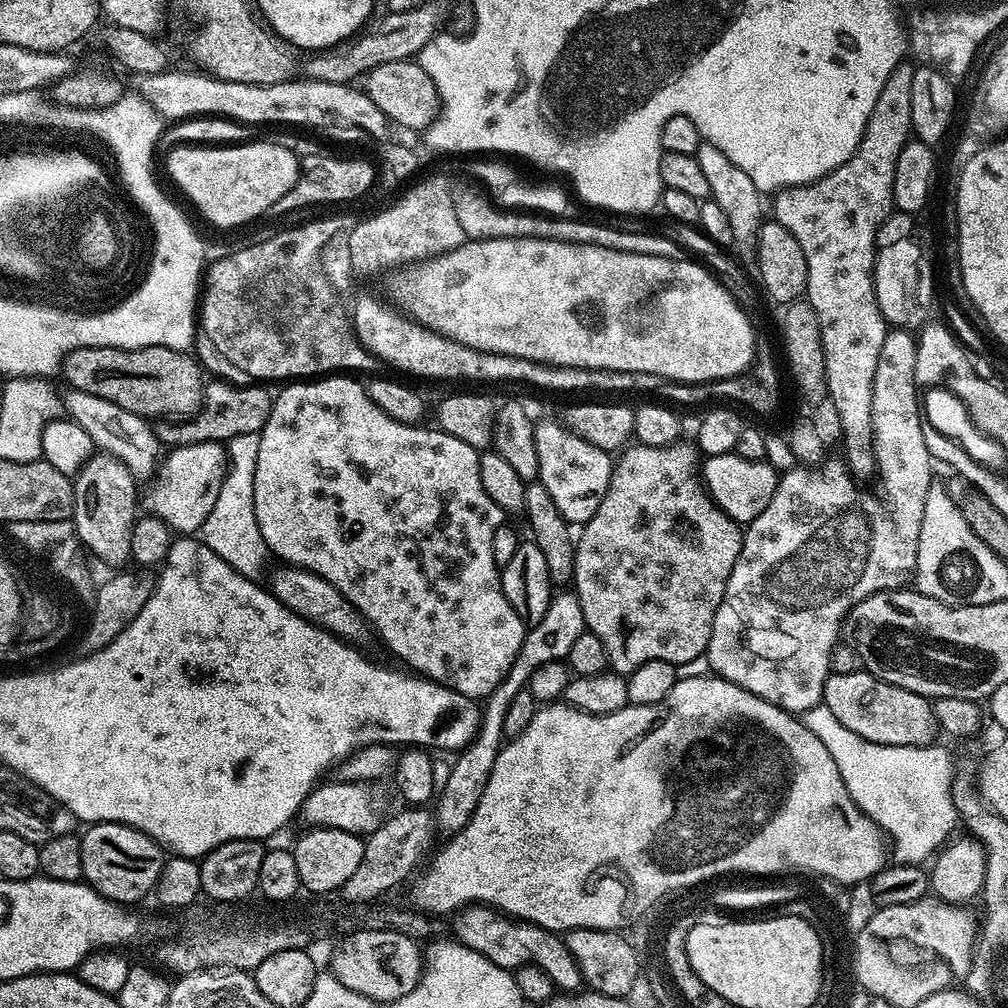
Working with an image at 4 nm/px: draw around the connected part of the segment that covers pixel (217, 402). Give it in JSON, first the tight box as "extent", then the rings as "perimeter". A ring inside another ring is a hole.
{"extent":[154,379,274,449],"perimeter":[[[213,379],[211,382],[205,383],[204,400],[200,403],[200,411],[187,418],[157,419],[154,424],[156,437],[161,445],[174,449],[182,446],[194,446],[202,442],[224,444],[238,438],[238,434],[260,433],[270,418],[274,399],[273,393],[271,391],[268,393],[264,388],[267,387],[240,387],[224,379]]]}

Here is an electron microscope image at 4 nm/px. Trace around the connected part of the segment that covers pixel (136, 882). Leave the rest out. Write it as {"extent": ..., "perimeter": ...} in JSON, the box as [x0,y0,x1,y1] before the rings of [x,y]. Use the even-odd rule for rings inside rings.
{"extent":[80,824,166,906],"perimeter":[[[94,824],[87,829],[88,833],[83,833],[80,836],[80,845],[82,846],[82,870],[84,871],[84,880],[87,881],[91,887],[95,888],[97,892],[103,894],[103,896],[108,900],[115,900],[116,903],[125,906],[135,905],[135,900],[140,900],[144,895],[151,893],[156,887],[158,882],[158,874],[162,874],[162,866],[166,859],[165,849],[161,848],[156,841],[151,840],[145,832],[140,832],[136,828],[132,827],[130,824]]]}

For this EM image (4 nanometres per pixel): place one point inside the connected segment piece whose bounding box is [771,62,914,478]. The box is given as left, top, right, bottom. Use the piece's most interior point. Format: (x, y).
(835, 219)

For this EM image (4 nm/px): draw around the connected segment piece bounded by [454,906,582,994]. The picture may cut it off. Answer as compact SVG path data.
M470 906L455 913L454 920L455 939L470 950L482 954L482 958L490 958L494 966L502 966L509 970L526 966L538 967L552 979L552 983L561 993L576 994L581 991L582 981L578 966L557 933L548 928L540 928L536 924L509 918L487 906Z

